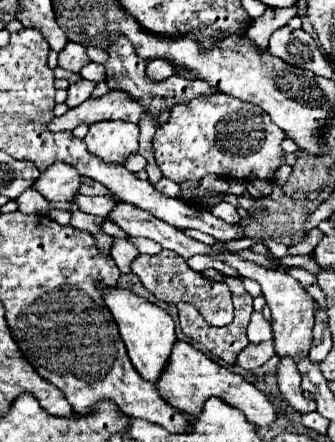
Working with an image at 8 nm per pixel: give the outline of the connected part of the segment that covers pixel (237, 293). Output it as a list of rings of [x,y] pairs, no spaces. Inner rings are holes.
[[[206,268],[202,270],[202,274],[210,280],[224,280],[228,286],[230,286],[230,292],[232,292],[232,298],[234,298],[234,320],[232,324],[224,326],[224,328],[212,328],[210,324],[204,324],[204,318],[198,316],[180,316],[180,324],[182,324],[182,332],[192,338],[194,342],[200,342],[206,350],[210,350],[214,356],[218,356],[220,360],[224,360],[226,364],[236,364],[236,358],[238,354],[248,346],[248,338],[246,338],[246,328],[248,328],[248,322],[250,322],[250,314],[252,314],[252,296],[246,292],[246,288],[242,286],[242,282],[238,278],[228,278],[224,276],[222,272],[214,270],[214,268]]]

